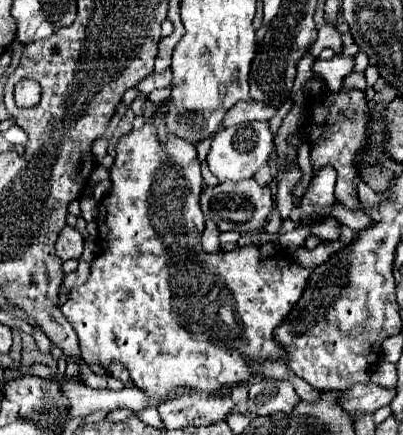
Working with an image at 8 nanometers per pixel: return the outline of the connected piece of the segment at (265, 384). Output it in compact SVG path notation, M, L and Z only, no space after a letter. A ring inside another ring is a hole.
M261 379L259 383L249 385L247 409L255 415L291 413L299 401L301 399L289 381Z

